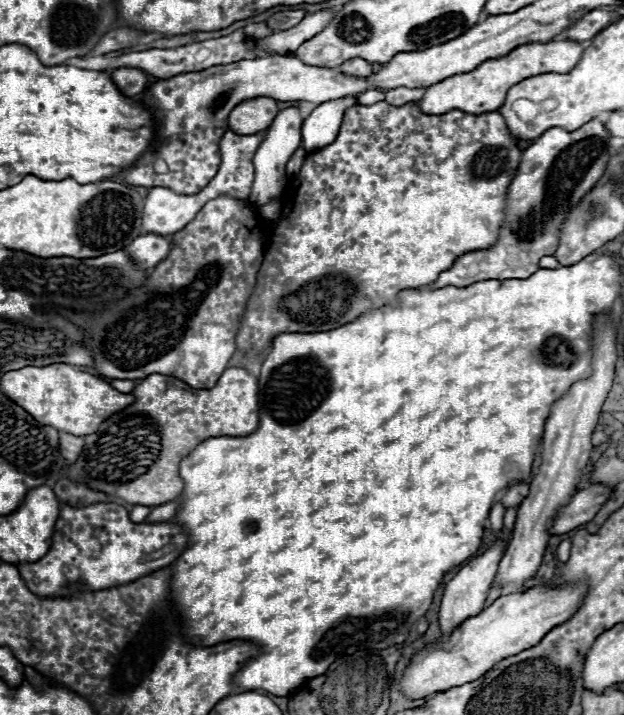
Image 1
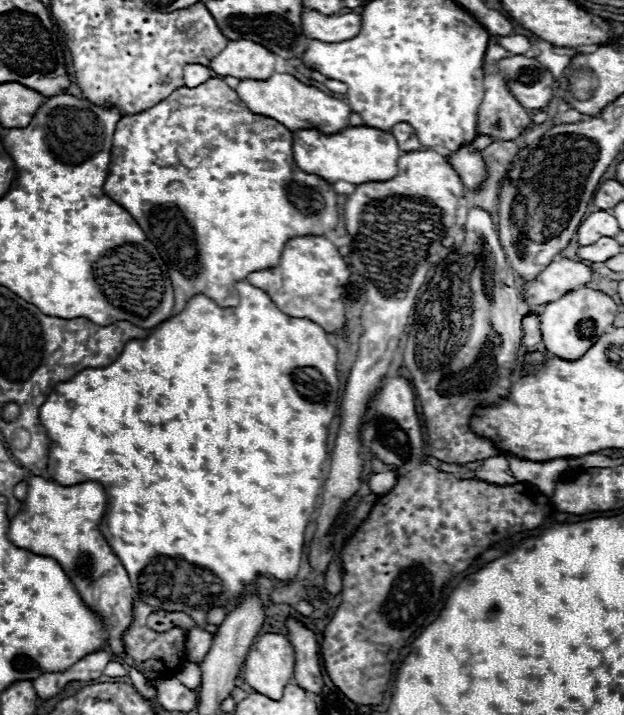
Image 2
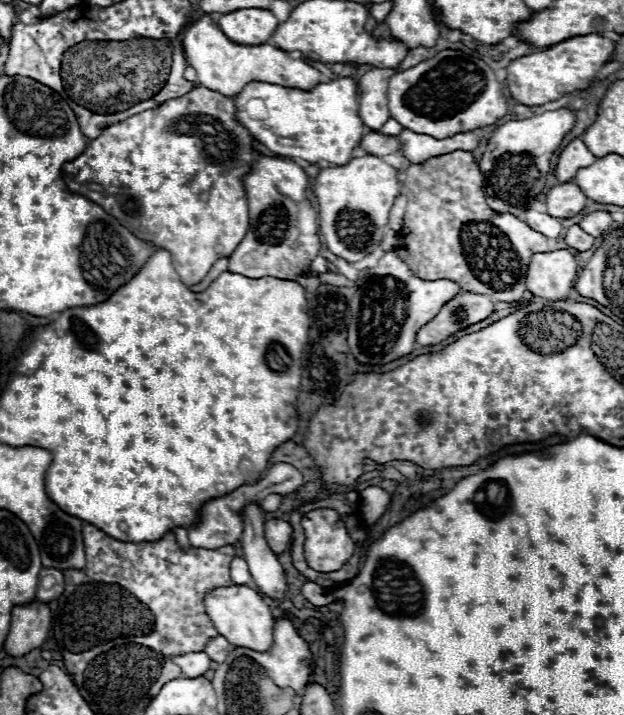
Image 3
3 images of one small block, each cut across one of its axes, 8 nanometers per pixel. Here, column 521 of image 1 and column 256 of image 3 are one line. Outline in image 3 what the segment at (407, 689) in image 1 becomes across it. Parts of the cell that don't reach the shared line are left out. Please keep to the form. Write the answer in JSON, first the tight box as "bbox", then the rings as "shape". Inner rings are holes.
{"bbox":[204,584,274,652],"shape":[[[236,584],[230,588],[216,588],[206,594],[204,606],[218,634],[224,636],[230,644],[238,648],[250,648],[254,652],[266,652],[266,648],[270,648],[274,642],[274,618],[270,606],[256,590]]]}

